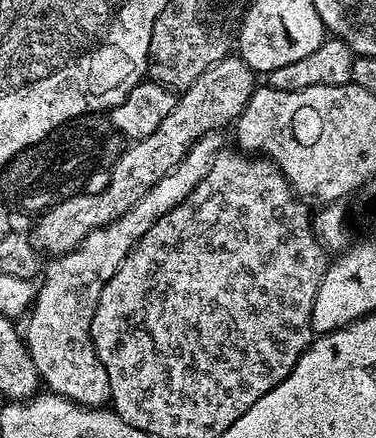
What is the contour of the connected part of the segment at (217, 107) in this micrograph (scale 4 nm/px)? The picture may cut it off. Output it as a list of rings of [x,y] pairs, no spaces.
[[[229,55],[214,63],[189,89],[183,90],[176,98],[174,111],[162,119],[158,131],[154,135],[146,135],[146,139],[131,142],[123,155],[117,159],[110,170],[110,183],[106,183],[106,191],[84,193],[66,199],[39,214],[36,226],[30,232],[32,245],[41,254],[55,259],[77,249],[98,227],[126,215],[158,179],[172,172],[172,169],[190,151],[193,143],[208,132],[223,130],[223,125],[235,122],[240,112],[246,107],[250,95],[258,87],[257,74],[238,55]]]

